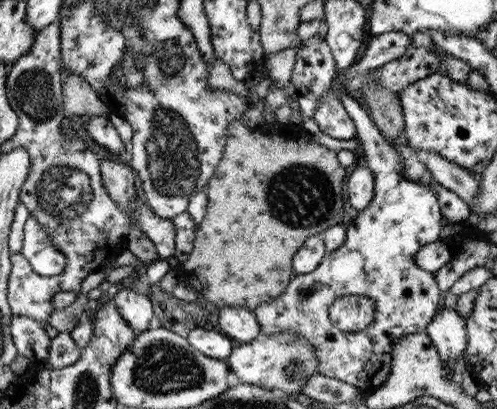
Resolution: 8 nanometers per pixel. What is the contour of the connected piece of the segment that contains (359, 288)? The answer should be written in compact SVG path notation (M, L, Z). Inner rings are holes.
M346 84L338 88L338 97L346 113L354 120L357 134L355 138L362 142L367 168L374 173L374 199L370 205L359 211L357 218L346 226L345 240L338 249L327 251L318 268L305 275L294 276L280 297L271 303L253 309L256 320L260 322L261 335L273 337L288 329L301 335L315 347L318 356L318 373L329 378L345 381L358 387L364 393L375 392L390 374L391 347L400 337L412 333L425 333L427 325L436 316L442 305L444 292L438 288L433 272L424 271L416 266L414 257L420 247L437 241L442 230L440 202L430 186L420 181L411 181L404 173L404 159L398 149L386 141L381 131L369 116L369 111L362 103L360 96L350 96ZM344 295L364 295L376 303L374 321L363 331L346 332L337 329L329 320L329 308L336 299Z

